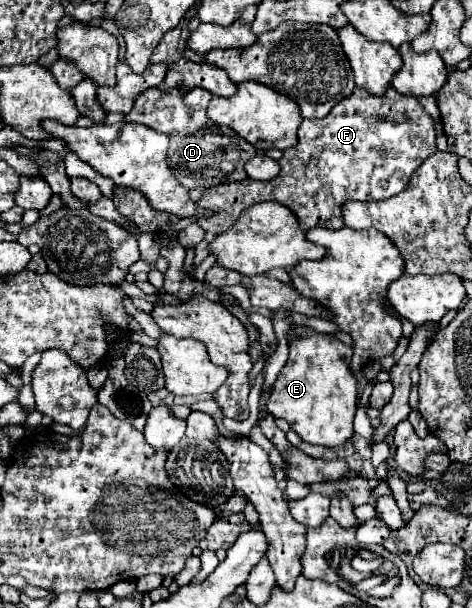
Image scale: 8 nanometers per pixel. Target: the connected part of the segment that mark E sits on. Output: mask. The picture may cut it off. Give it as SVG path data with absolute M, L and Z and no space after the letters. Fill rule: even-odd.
M308 326L290 328L288 362L278 374L266 408L276 418L284 418L292 430L308 444L336 448L352 438L352 420L358 402L358 384L350 370L352 348L330 334L320 334Z

